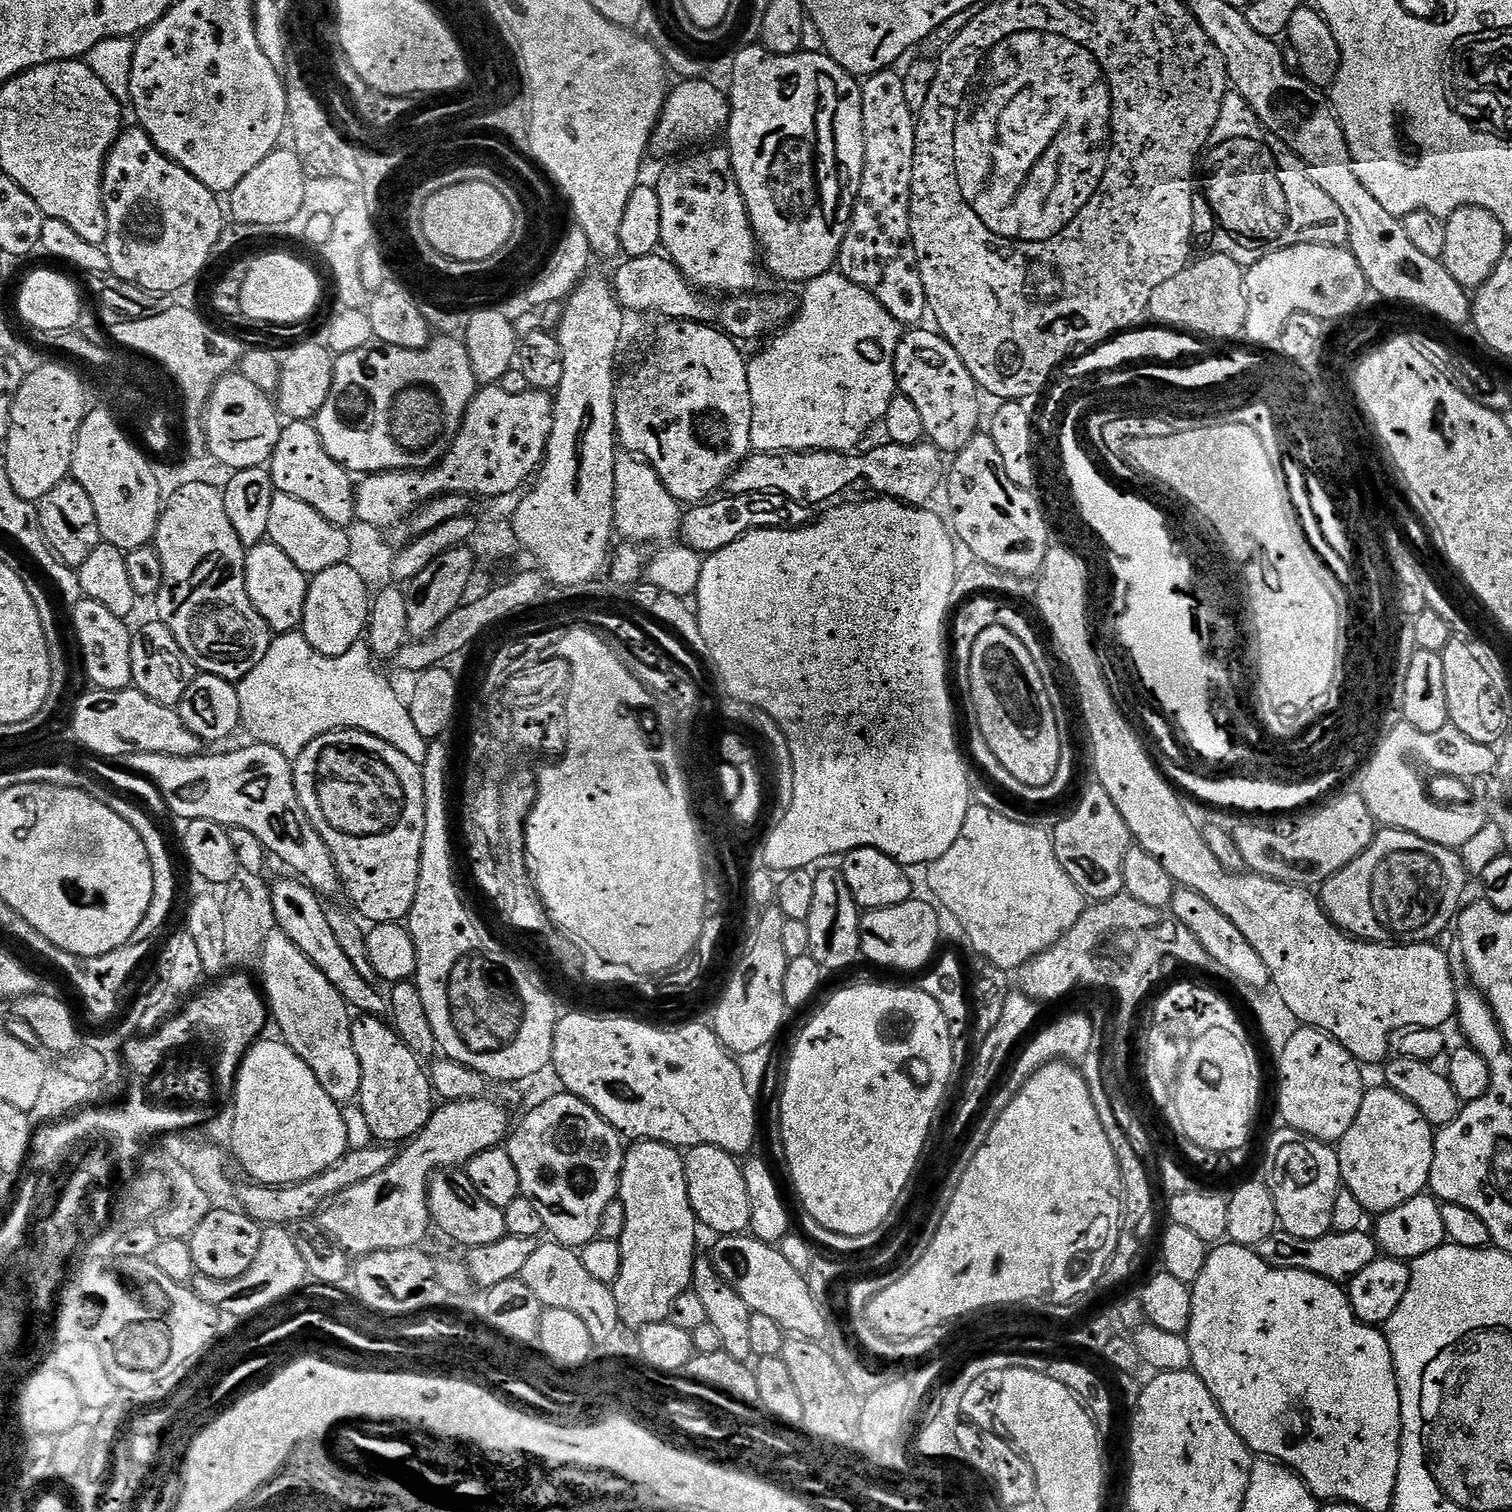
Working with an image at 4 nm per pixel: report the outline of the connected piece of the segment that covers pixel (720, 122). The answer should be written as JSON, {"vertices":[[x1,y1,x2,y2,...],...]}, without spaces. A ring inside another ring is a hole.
{"vertices":[[703,77,683,79,678,86,665,97,664,108,660,115,660,121,649,140,651,153,660,156,674,156,683,153,698,142,701,144,713,141,719,131,727,127,731,112,729,95,714,83,708,82],[708,140,708,141,706,141],[684,149,684,150,683,150],[681,151,681,152,680,152]]}

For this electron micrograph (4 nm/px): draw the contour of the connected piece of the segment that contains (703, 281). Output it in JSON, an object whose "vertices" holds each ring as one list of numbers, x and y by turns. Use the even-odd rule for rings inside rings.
{"vertices":[[714,146,705,147,705,152,700,152,697,156,685,155,668,162,673,164,666,165,660,181,655,181,658,206,662,208,660,242,667,258,676,264,685,279,697,289,707,290,709,293,752,294,759,289,756,287,760,284,760,272,762,276,756,235,752,232,744,199,732,176,732,160,728,156,727,147,710,147]]}

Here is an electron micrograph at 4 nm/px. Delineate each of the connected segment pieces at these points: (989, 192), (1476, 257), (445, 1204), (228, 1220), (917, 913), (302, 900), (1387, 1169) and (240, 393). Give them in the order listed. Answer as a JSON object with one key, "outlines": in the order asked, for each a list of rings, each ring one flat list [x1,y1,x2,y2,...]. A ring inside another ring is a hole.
{"outlines":[[[1039,30,1008,35,1016,36,998,41,992,53,990,48,976,93,974,88,955,113,956,129,951,129,950,135,954,138,956,177,962,198,982,218,986,230,1007,240,1049,240,1098,190,1110,151,1112,95,1094,54,1078,42]],[[1474,204,1454,210,1446,217,1446,250,1442,257,1446,270,1450,270,1450,278,1454,278,1454,282,1465,290,1482,287,1494,274,1504,253,1505,243,1506,233,1502,222,1498,222,1490,210]],[[441,1170,428,1181,428,1215,456,1244,464,1244,465,1249,490,1246,506,1234,504,1210,486,1202,478,1190,468,1180,467,1171]],[[217,1207,208,1212,188,1240,194,1254,194,1266,197,1273,208,1275,212,1279,232,1280,250,1270,262,1241,262,1228,255,1220,245,1216,243,1211,231,1212,228,1208]],[[913,898,898,906,865,911,860,918,861,957,872,964,881,964,884,968,901,968,904,972,912,972,915,968,927,969,930,961,937,955,936,943,940,940,941,916,941,913,929,904]],[[294,878,288,879,292,880,280,880,270,888,277,929,286,934,314,962,314,966,326,975,330,984,338,990,339,996,353,1011,363,1015,385,1015,388,1010,387,999,385,997,383,999,373,988,375,985,362,978,351,965,351,961,346,958,342,946,334,937,334,930,329,926,327,909,325,905,322,906,321,897,301,881]],[[1387,1086,1379,1087,1369,1087,1365,1091,1358,1116,1354,1118,1350,1130,1346,1130,1346,1134,1338,1142,1340,1179,1343,1187,1350,1194,1354,1194,1358,1202,1362,1202,1364,1211,1368,1214,1394,1210,1402,1206,1402,1202,1421,1195,1427,1189,1436,1145,1434,1129,1426,1122,1424,1115,1394,1089]],[[229,374,224,376,212,388,208,396,208,407,204,409,204,441,208,444,208,452,218,462,235,470,241,468,263,468,271,461,274,450,278,446,278,438,282,427,282,417,269,393,258,390,245,376]]]}

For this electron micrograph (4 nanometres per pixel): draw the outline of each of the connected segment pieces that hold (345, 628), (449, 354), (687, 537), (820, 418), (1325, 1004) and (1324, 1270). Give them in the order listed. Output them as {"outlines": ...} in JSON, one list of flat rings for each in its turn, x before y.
{"outlines":[[[348,563,330,566,308,581,302,631,306,642,323,656,341,656,365,635,370,615,370,587]],[[441,335,418,350,402,350,398,346,373,342,367,344,365,348,350,350,350,354,335,357,334,378,330,386,330,394,326,394,326,402,319,414,315,416,314,423,326,454,330,454,330,458,334,458,334,462,338,462,343,468,347,468,349,473,419,472,426,468,433,468,448,453,448,448,452,445,452,440,458,434,460,424,464,420,468,403,472,401,472,397,476,395,477,391,478,383,472,369,470,354,465,348,463,339]],[[724,494,719,498,691,505,683,513,678,536,686,547,692,548,696,553,711,554,730,546,730,542,738,542,738,538,756,528,803,528,813,516,813,509,809,505,788,500,782,494]],[[833,270,807,281,802,291,804,301,800,304,800,313,797,316,795,313,787,327,776,334,781,336,771,337,773,340,768,348,748,360,752,403,750,442,756,452,848,454,859,449,856,447,860,439,883,421,886,406,890,406,893,396,897,395,894,358,902,325,885,310,878,298,874,298,874,294,850,282,839,271]],[[1144,772,1144,780,1132,788,1136,804,1132,804,1132,808,1124,808,1128,816,1123,821,1131,830,1133,841,1160,861,1162,868,1179,887,1204,896,1244,934,1266,965,1275,995,1286,1003,1302,1026,1316,1028,1334,1037,1353,1060,1367,1066,1382,1064,1387,1059,1388,1048,1390,1052,1392,1046,1392,1034,1397,1035,1409,1028,1441,1029,1448,1020,1455,1017,1458,985,1447,956,1436,948,1437,945,1430,942,1387,944,1357,939,1329,919,1321,901,1308,893,1311,891,1300,886,1278,883,1255,873,1228,873,1206,846,1199,825,1194,824,1186,814,1174,791,1168,780,1152,788,1152,776]],[[1277,1230,1258,1246,1260,1257,1272,1268,1297,1268,1310,1274,1318,1274,1327,1280,1347,1281,1357,1276,1370,1262,1377,1259,1376,1241,1367,1231,1332,1232,1317,1240,1299,1240,1290,1233]]]}

